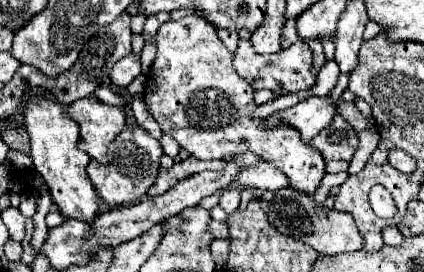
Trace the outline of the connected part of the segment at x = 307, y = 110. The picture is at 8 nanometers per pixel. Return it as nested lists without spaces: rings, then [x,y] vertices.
[[[308,97],[290,109],[282,109],[270,115],[270,119],[266,119],[266,129],[284,123],[288,127],[294,127],[304,143],[310,143],[322,131],[322,127],[328,127],[334,115],[336,103],[332,103],[328,97]]]

